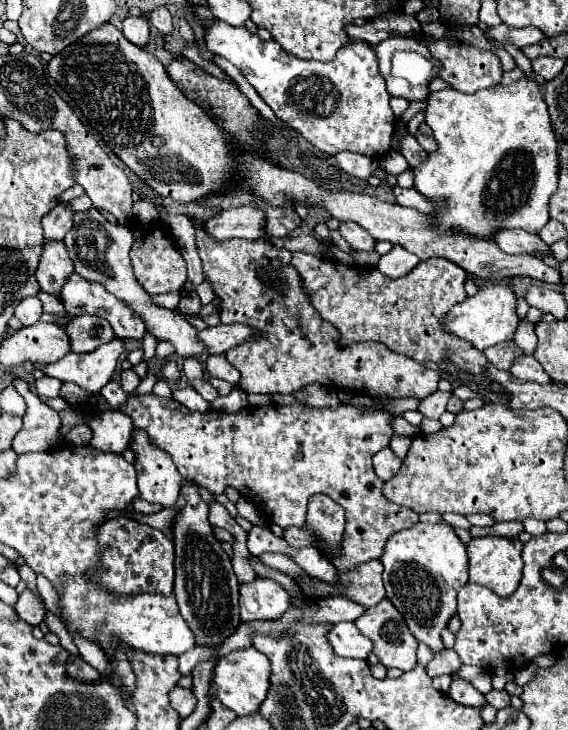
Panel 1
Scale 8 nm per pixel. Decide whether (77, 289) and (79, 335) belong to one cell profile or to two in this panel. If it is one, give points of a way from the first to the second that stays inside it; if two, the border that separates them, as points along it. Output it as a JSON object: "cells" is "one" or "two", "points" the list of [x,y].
{"cells":"two","points":[[70,317],[78,317],[86,314],[101,316],[103,319],[107,320],[107,323],[110,323],[110,326],[114,329],[115,336]]}

